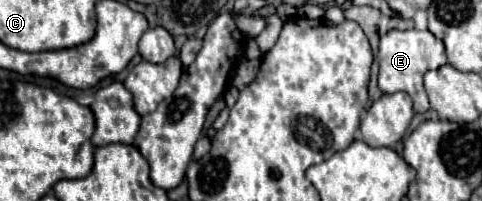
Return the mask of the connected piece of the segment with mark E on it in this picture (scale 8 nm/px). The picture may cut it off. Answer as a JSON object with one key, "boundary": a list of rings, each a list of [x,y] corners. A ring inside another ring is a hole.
{"boundary":[[[388,31],[384,37],[380,37],[380,49],[378,49],[378,87],[382,93],[396,93],[406,91],[414,101],[414,113],[428,111],[428,97],[422,85],[422,77],[430,69],[438,69],[446,65],[446,51],[444,43],[436,39],[430,31]]]}

